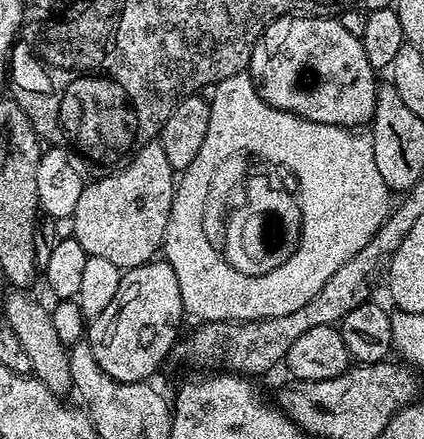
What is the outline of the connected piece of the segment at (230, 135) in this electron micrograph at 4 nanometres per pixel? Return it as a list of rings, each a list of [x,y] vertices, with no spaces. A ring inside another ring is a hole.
[[[246,71],[218,82],[216,97],[210,102],[208,135],[204,135],[204,143],[200,146],[200,152],[196,154],[196,161],[188,163],[188,167],[181,170],[180,176],[177,178],[174,198],[172,199],[172,211],[168,215],[168,227],[162,240],[161,252],[164,254],[165,261],[172,267],[172,271],[176,271],[176,283],[180,283],[180,299],[183,310],[189,316],[191,313],[192,316],[199,317],[197,320],[202,323],[207,321],[259,321],[269,317],[288,315],[291,311],[300,311],[300,307],[304,307],[304,303],[312,303],[313,297],[320,292],[320,287],[324,287],[322,275],[332,275],[335,271],[340,271],[340,267],[344,267],[344,263],[348,263],[348,259],[352,259],[352,255],[359,253],[372,239],[372,235],[376,235],[376,231],[386,222],[386,217],[391,211],[392,200],[390,201],[390,197],[392,198],[392,190],[384,183],[384,179],[376,167],[376,155],[372,155],[372,139],[369,132],[345,129],[328,123],[312,123],[305,121],[303,117],[298,117],[295,113],[272,107],[258,94],[254,80]],[[233,149],[257,150],[258,153],[264,151],[269,157],[276,158],[277,161],[286,161],[286,165],[294,165],[294,173],[302,173],[302,185],[306,185],[306,237],[302,237],[302,249],[296,250],[298,257],[292,257],[287,262],[281,263],[281,268],[278,268],[277,272],[272,271],[267,276],[258,276],[255,280],[247,280],[245,276],[239,276],[238,273],[234,273],[234,270],[226,269],[221,260],[215,259],[214,249],[211,249],[210,244],[208,244],[208,238],[203,230],[203,202],[206,201],[208,168],[212,167],[214,161],[218,161],[218,157],[223,157],[225,153],[231,153]]]

